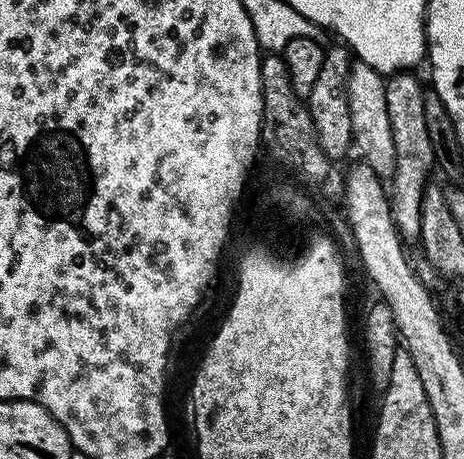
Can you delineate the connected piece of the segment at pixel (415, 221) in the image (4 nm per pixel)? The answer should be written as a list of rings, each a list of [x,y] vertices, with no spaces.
[[[411,70],[398,71],[386,79],[386,110],[390,113],[390,129],[394,136],[394,157],[396,169],[390,177],[390,202],[392,204],[392,220],[401,240],[415,240],[420,234],[422,225],[422,197],[429,185],[428,170],[436,167],[434,145],[430,145],[430,133],[426,129],[426,87],[420,84],[420,79]]]

